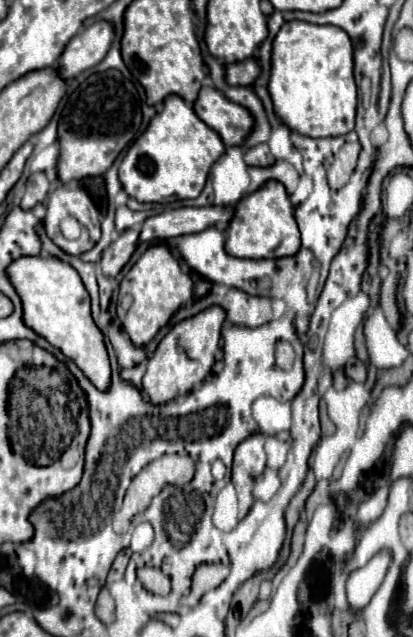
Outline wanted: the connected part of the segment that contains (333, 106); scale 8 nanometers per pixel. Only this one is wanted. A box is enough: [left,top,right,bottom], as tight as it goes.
[268,20,356,138]

